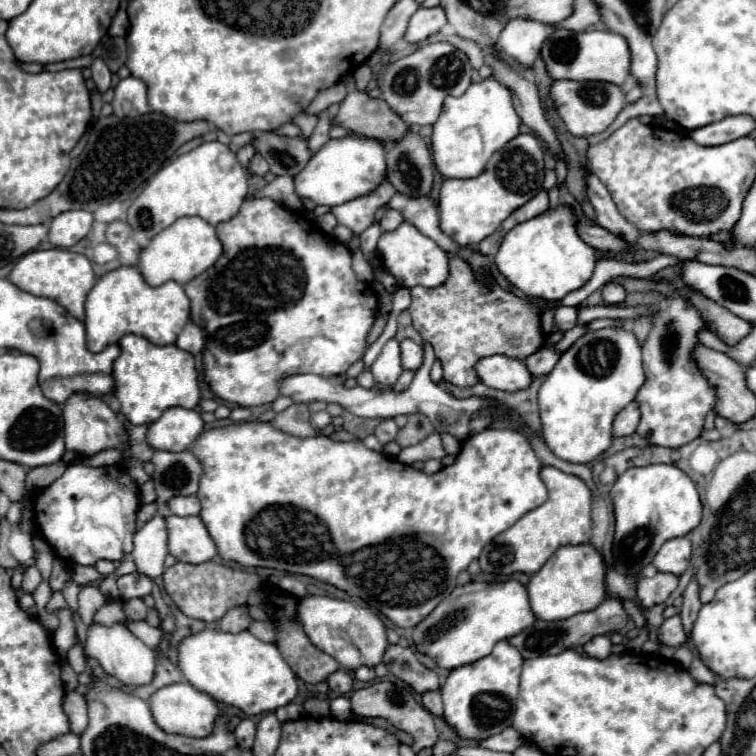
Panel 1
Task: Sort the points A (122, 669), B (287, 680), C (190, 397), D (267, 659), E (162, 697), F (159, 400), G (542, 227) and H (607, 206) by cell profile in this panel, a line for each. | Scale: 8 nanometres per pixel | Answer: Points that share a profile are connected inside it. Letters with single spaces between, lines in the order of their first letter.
A
B D
C F
E
G
H

